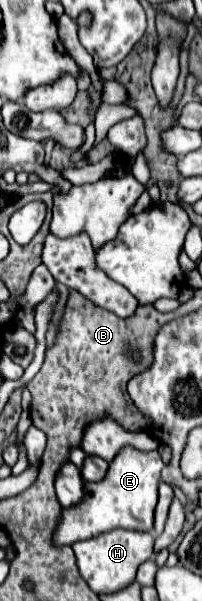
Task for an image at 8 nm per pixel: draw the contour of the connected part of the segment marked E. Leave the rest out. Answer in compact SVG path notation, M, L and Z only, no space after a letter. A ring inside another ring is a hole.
M132 446L122 448L122 452L118 452L114 460L108 464L106 476L100 482L84 482L84 498L70 508L62 508L60 520L52 534L52 544L74 544L78 540L86 540L112 528L150 532L154 524L154 508L158 502L158 482L162 468L164 464L156 450L140 452Z

